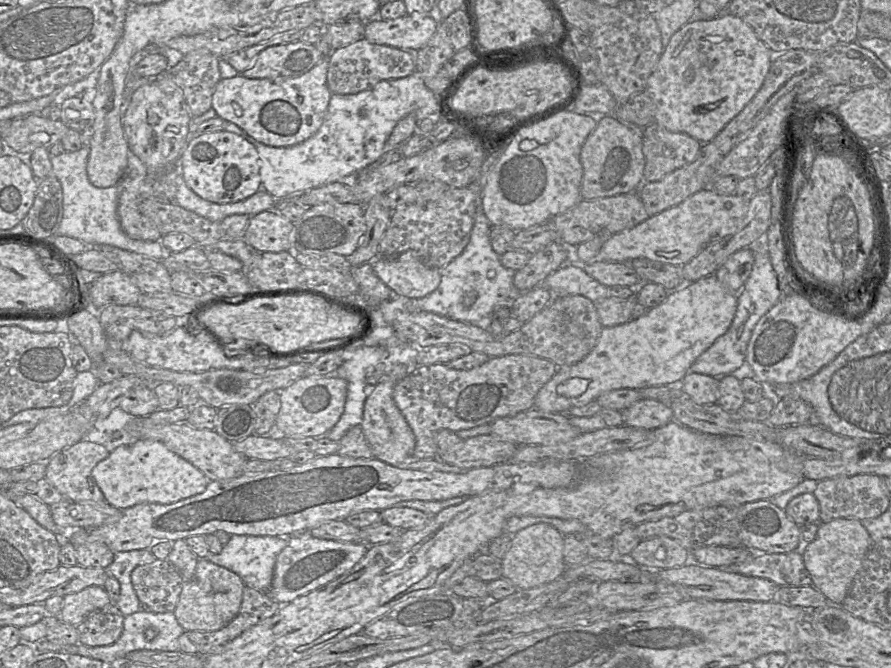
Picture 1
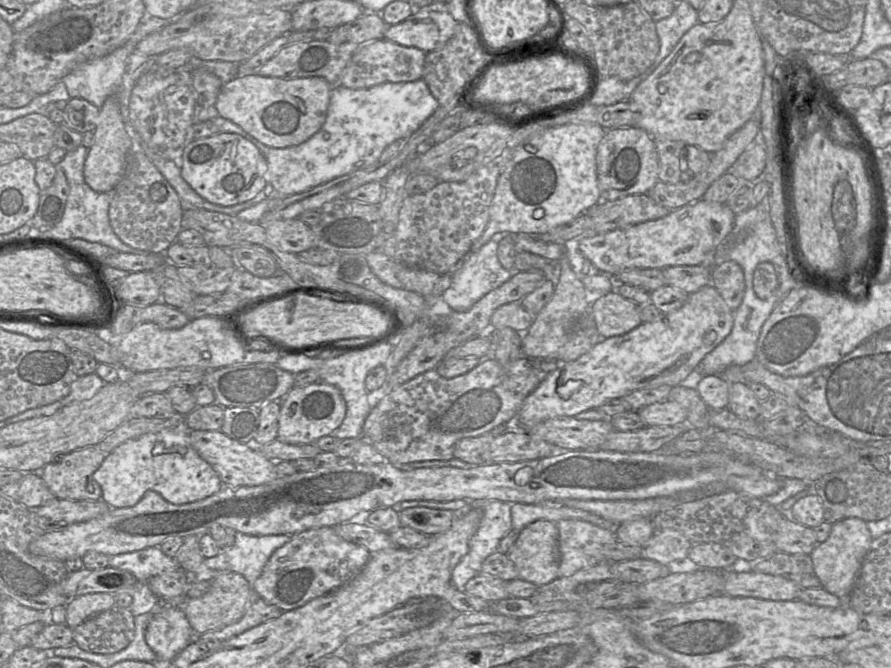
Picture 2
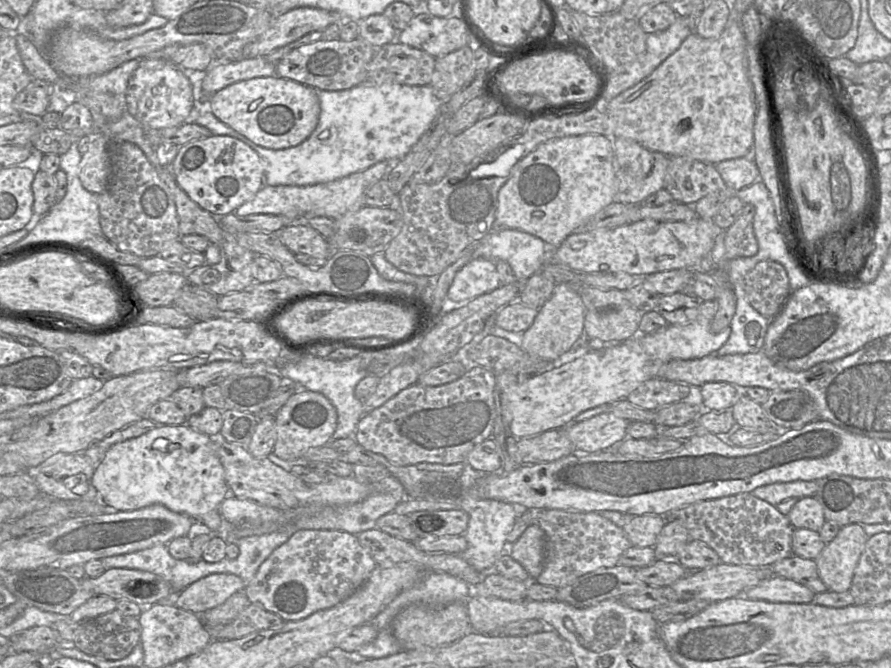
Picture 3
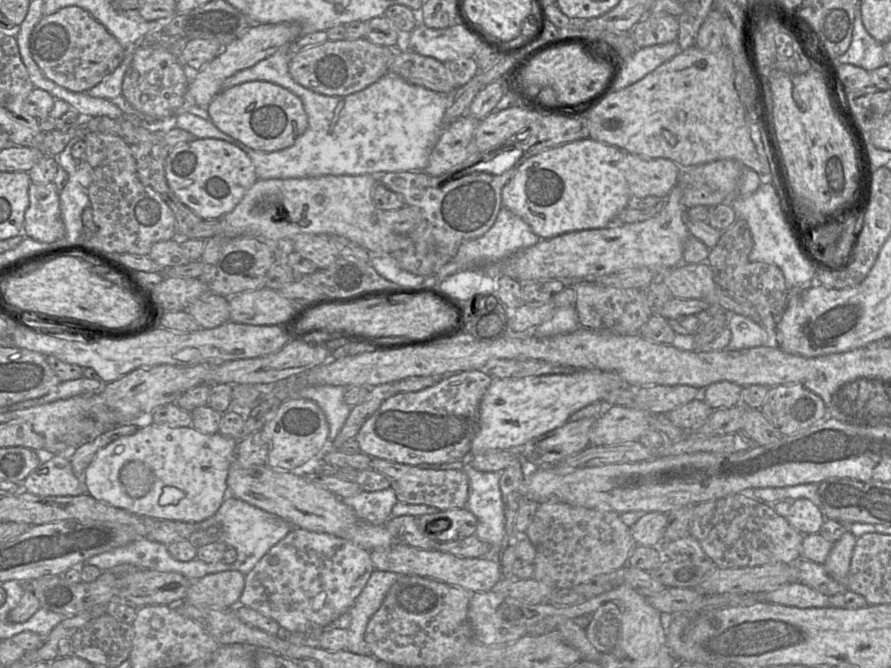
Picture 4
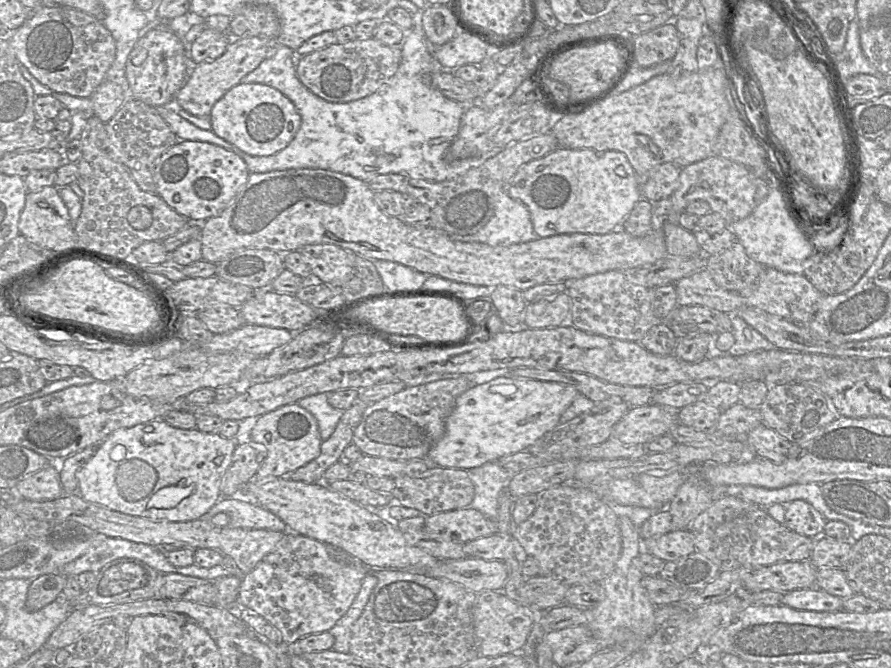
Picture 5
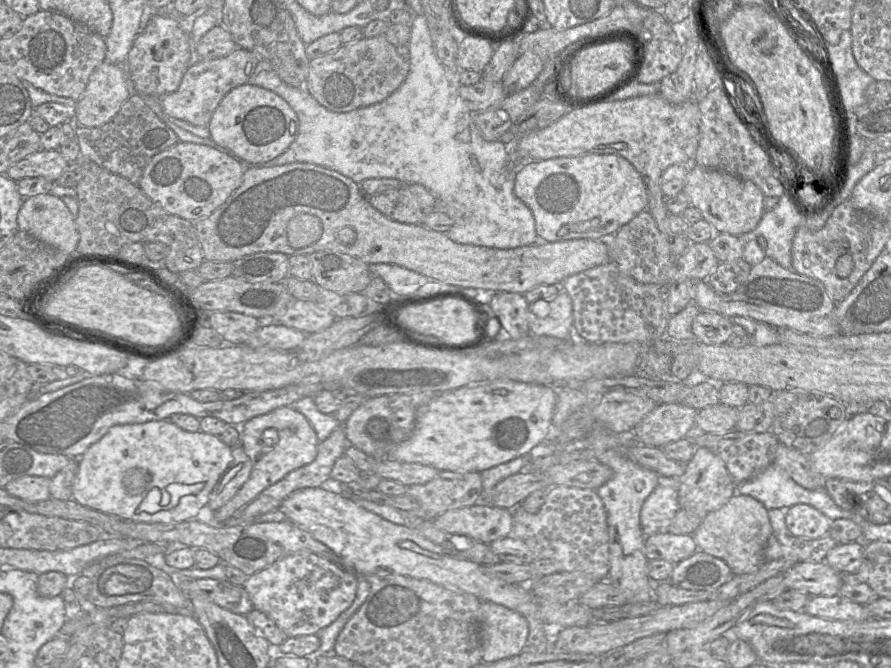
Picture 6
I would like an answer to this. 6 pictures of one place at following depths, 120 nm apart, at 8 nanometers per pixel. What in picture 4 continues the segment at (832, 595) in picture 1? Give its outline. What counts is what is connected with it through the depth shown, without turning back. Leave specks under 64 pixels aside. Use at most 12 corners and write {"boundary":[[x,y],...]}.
{"boundary":[[846,531],[823,564],[836,581],[846,583],[857,537]]}

